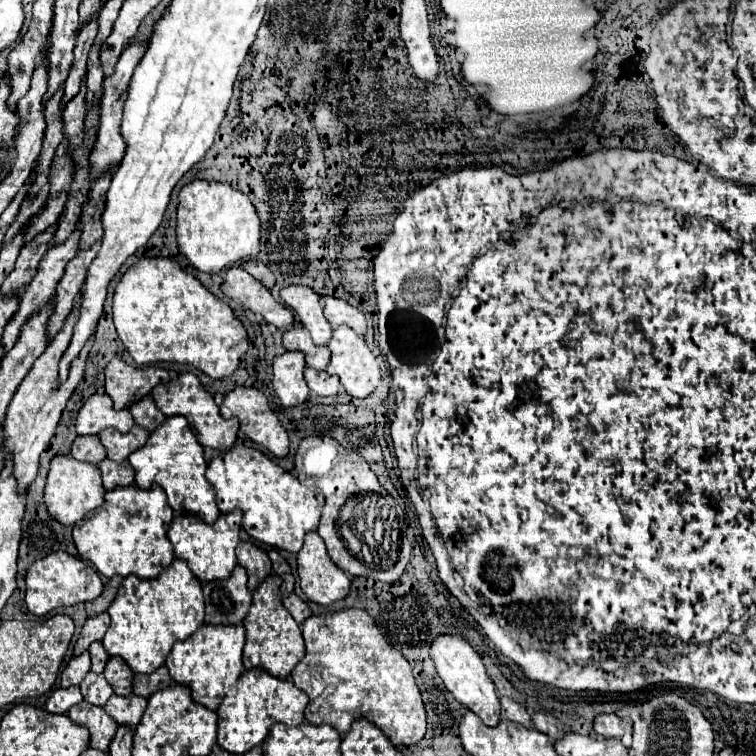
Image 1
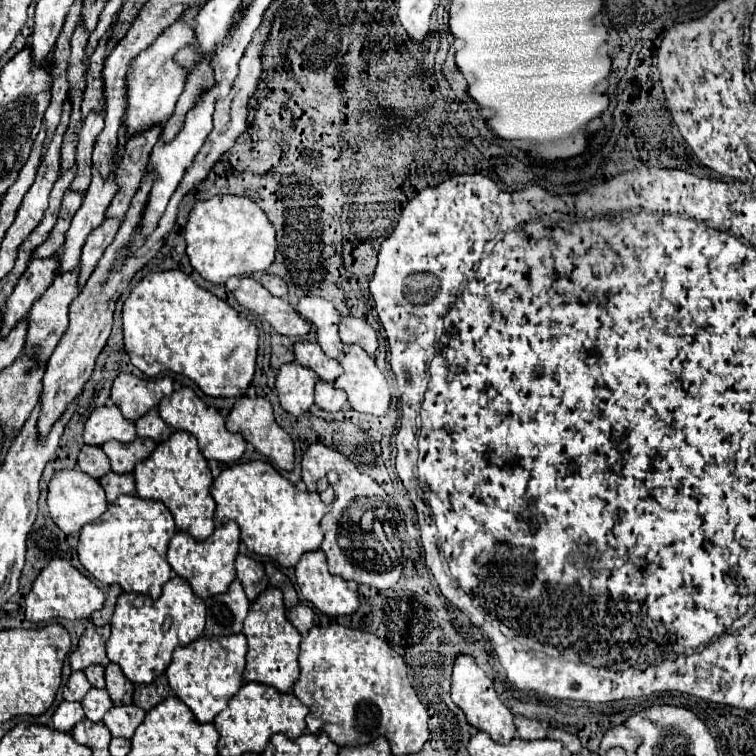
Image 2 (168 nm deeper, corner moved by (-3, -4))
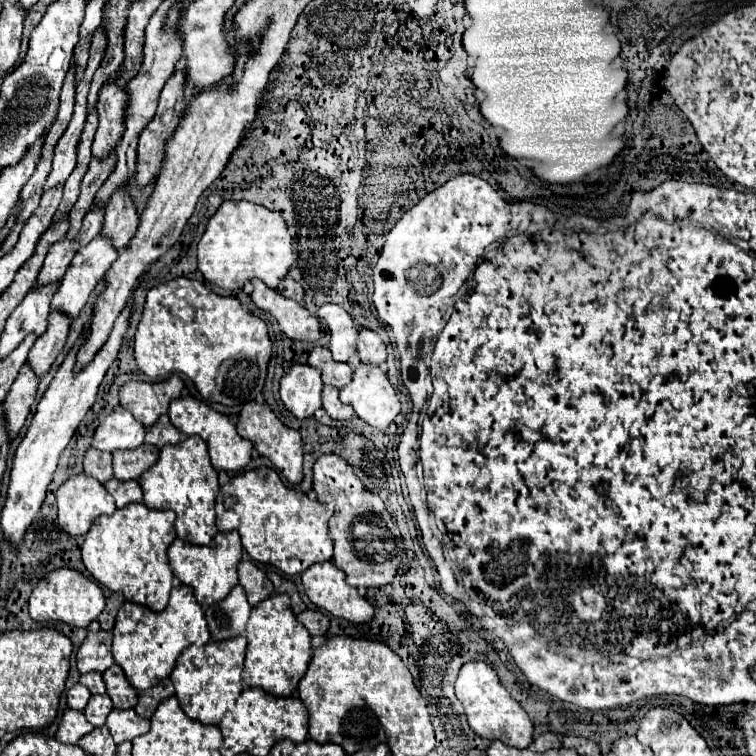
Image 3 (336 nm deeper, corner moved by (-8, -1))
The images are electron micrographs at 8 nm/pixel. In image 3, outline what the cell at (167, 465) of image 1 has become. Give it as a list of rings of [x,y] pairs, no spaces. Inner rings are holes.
[[[197,435],[187,437],[179,445],[167,445],[159,453],[159,461],[139,477],[143,489],[143,503],[149,509],[171,509],[177,513],[177,537],[193,543],[207,545],[217,535],[215,527],[215,495],[219,491],[217,471],[207,459],[207,447]]]

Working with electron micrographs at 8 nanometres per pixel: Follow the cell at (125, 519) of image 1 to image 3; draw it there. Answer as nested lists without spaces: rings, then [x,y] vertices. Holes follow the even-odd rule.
[[[129,503],[109,517],[101,517],[85,535],[81,547],[83,565],[93,579],[113,593],[123,593],[127,601],[163,611],[173,589],[173,573],[167,561],[167,549],[175,541],[175,513],[149,509],[143,503]]]

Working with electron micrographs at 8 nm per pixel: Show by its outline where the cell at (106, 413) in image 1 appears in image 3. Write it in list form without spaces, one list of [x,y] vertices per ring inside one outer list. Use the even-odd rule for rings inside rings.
[[[117,407],[95,431],[93,447],[101,451],[117,451],[117,449],[135,449],[143,443],[145,427],[139,423],[129,411]]]

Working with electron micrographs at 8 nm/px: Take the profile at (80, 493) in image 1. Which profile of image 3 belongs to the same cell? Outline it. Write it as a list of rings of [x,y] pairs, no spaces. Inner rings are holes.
[[[83,473],[69,477],[57,489],[55,495],[57,495],[57,509],[59,509],[59,525],[69,535],[85,535],[101,515],[111,515],[117,509],[113,503],[113,497],[107,493],[107,489],[97,479],[87,477]]]

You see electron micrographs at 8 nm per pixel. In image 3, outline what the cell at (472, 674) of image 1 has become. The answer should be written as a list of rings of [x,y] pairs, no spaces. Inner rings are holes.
[[[483,661],[465,663],[455,681],[455,695],[465,707],[467,723],[475,735],[487,741],[501,741],[515,749],[527,749],[533,743],[533,723],[525,709],[513,701],[509,691],[499,683],[495,669]]]

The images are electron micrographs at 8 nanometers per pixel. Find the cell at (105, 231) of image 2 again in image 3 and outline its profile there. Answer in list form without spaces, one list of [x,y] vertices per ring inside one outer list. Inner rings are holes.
[[[123,187],[123,191],[111,195],[111,203],[107,203],[105,207],[105,221],[101,233],[113,239],[115,249],[123,249],[131,241],[131,235],[135,235],[137,227],[139,213],[127,187]]]

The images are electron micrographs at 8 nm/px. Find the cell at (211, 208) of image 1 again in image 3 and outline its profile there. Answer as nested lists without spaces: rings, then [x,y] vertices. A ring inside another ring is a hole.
[[[225,201],[209,219],[197,245],[199,271],[207,281],[229,291],[243,289],[251,279],[261,279],[267,287],[277,289],[295,263],[291,241],[293,237],[279,213],[249,201]]]

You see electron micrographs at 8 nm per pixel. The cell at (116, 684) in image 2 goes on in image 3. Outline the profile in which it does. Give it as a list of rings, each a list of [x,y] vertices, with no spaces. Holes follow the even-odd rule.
[[[119,665],[109,667],[103,673],[103,681],[107,685],[107,695],[113,701],[115,709],[131,709],[137,703],[137,691],[129,685],[129,681],[123,675],[123,669]]]

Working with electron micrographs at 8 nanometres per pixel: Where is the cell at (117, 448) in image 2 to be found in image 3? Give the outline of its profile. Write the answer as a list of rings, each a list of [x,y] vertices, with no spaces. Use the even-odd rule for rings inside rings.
[[[143,443],[137,449],[131,451],[115,451],[113,453],[113,471],[115,479],[119,481],[131,481],[139,479],[147,467],[151,467],[159,457],[159,449]]]

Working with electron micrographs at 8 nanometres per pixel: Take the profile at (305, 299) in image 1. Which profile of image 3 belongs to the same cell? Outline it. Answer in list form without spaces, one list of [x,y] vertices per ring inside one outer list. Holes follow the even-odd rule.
[[[321,305],[319,307],[319,319],[329,327],[329,335],[331,335],[331,353],[335,361],[343,361],[347,363],[349,357],[353,357],[357,353],[357,335],[359,329],[353,323],[351,315],[339,307],[339,305]]]

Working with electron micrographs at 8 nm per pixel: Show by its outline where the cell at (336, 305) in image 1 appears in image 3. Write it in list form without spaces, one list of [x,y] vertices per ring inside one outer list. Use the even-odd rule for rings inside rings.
[[[371,329],[359,331],[357,351],[359,351],[359,359],[363,363],[383,365],[387,361],[387,347],[385,347],[383,339],[375,331],[371,331]]]

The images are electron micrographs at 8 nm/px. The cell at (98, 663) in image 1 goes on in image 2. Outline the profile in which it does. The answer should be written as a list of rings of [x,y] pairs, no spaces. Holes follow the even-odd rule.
[[[88,666],[84,670],[84,674],[86,674],[86,678],[90,680],[92,686],[104,688],[104,666]]]

